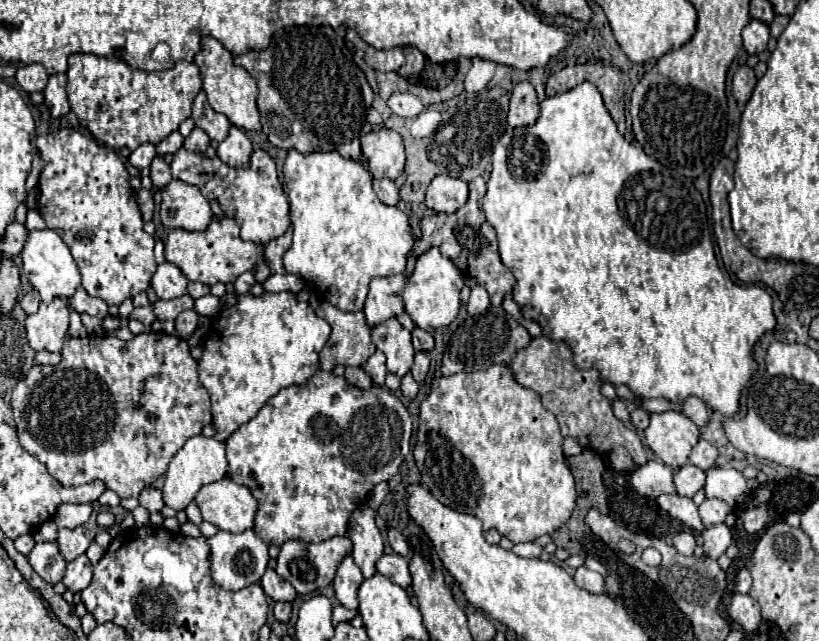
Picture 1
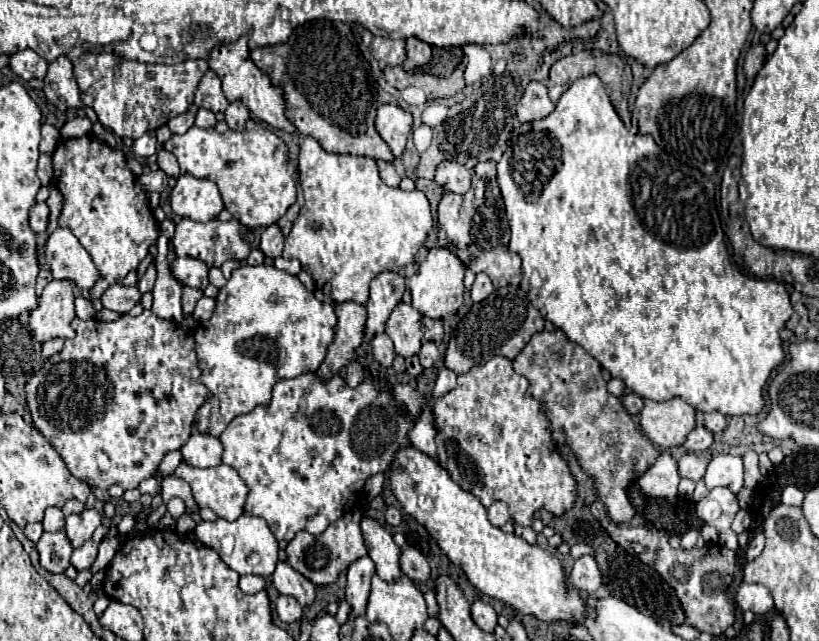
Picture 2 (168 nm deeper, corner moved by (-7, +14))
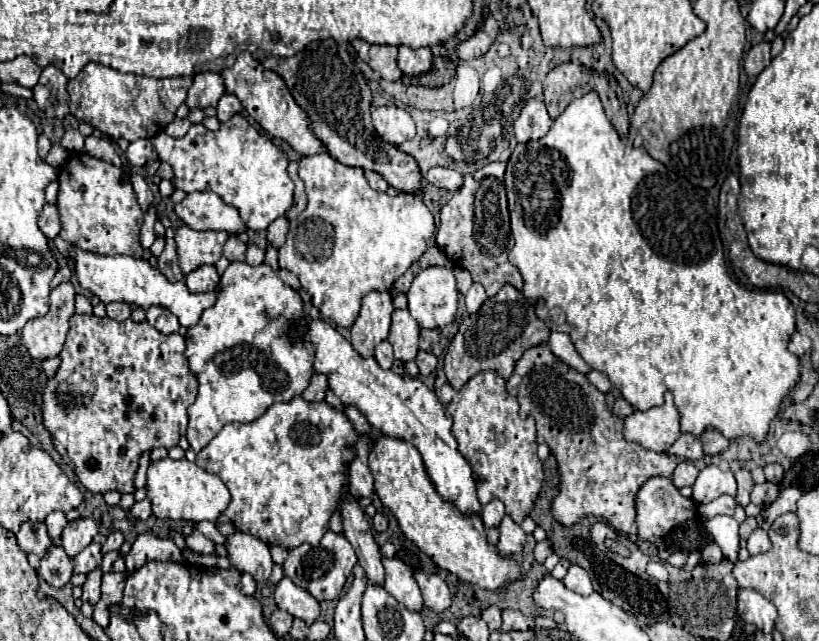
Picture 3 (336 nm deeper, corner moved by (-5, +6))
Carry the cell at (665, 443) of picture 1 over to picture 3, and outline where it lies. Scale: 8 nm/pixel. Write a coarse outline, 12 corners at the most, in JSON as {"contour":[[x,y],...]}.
{"contour":[[672,396],[624,420],[626,440],[666,452],[680,438]]}

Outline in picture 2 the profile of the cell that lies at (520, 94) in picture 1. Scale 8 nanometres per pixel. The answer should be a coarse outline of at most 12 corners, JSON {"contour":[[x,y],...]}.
{"contour":[[540,82],[524,90],[516,114],[520,122],[546,118],[554,110]]}

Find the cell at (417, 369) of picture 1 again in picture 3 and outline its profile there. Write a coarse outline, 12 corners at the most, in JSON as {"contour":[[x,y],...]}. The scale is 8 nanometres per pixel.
{"contour":[[420,350],[416,364],[422,376],[436,368],[434,354]]}

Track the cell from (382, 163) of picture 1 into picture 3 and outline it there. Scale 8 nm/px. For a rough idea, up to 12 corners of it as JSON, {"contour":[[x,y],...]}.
{"contour":[[398,106],[372,110],[380,138],[400,146],[416,136],[412,116]]}

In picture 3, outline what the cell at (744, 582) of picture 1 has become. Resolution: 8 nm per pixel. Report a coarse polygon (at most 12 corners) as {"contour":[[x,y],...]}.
{"contour":[[758,528],[748,538],[750,556],[770,550],[766,530]]}

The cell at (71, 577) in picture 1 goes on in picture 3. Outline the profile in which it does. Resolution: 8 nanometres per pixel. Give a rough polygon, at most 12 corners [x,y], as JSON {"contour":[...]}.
{"contour":[[92,542],[72,558],[74,572],[88,574],[100,562],[100,544]]}

